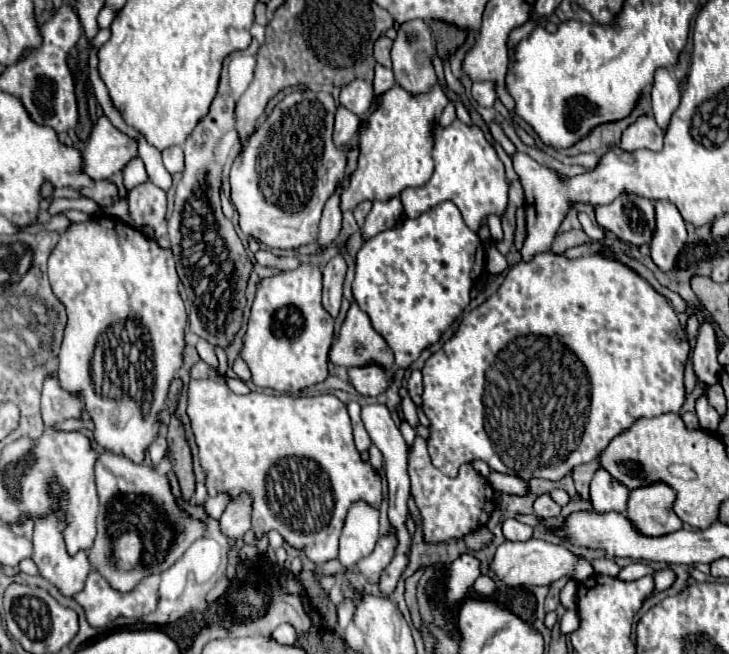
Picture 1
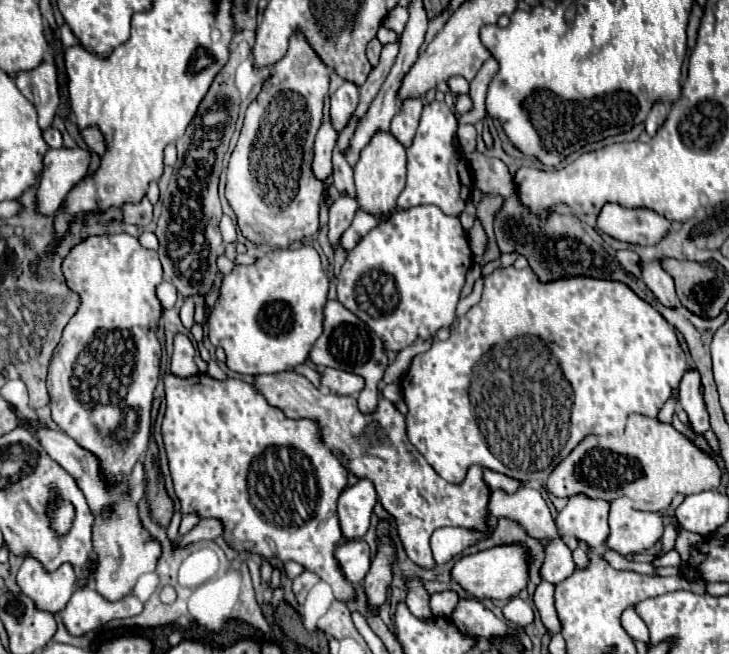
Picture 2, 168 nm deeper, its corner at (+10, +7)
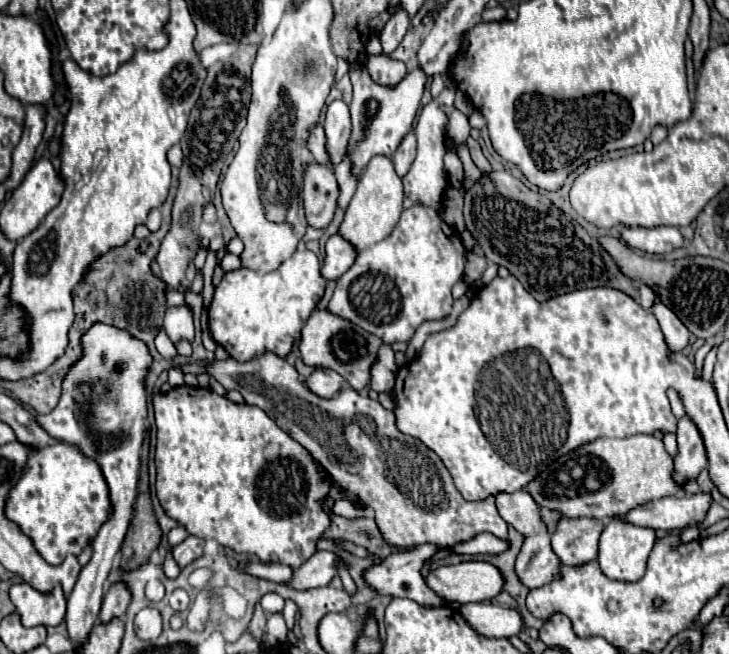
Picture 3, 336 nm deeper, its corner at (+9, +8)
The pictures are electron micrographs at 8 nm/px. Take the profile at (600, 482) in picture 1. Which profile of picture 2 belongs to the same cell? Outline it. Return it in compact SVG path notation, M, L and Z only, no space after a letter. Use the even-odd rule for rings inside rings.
M575 494L575 496L571 496L569 502L567 502L567 506L559 512L559 516L555 520L563 542L571 550L577 548L577 540L585 540L591 548L603 548L605 542L607 542L607 536L609 536L609 524L607 524L609 506L611 506L611 502L601 500L601 498L589 498L587 494Z

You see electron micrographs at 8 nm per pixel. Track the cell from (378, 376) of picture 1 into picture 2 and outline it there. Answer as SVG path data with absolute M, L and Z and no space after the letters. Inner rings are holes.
M325 368L321 372L321 384L325 388L329 388L331 392L337 392L337 394L357 394L357 392L363 390L365 380L359 374L353 374L353 372Z

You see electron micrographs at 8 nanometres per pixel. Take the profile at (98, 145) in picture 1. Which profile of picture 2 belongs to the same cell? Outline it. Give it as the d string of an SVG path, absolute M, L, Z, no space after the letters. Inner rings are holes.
M59 148L45 154L45 168L39 182L39 210L43 214L53 214L69 194L69 190L79 184L91 164L91 152L85 148Z

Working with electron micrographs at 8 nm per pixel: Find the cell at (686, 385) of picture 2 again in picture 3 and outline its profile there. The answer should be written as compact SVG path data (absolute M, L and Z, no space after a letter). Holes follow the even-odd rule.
M682 417L678 421L676 441L678 441L678 453L674 457L672 479L676 485L684 487L688 481L696 481L698 475L704 471L706 449L704 449L698 429L688 417Z

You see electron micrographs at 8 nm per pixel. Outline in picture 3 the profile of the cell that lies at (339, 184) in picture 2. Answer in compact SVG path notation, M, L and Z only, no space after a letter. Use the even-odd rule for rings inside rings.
M316 123L316 125L310 129L306 147L308 147L308 151L314 155L314 159L316 159L318 163L326 163L326 139L324 139L324 129L322 129L320 123Z

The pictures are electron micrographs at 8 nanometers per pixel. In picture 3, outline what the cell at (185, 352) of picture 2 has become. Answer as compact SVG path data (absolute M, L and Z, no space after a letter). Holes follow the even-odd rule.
M180 305L180 307L170 307L166 311L164 317L164 331L168 333L168 337L176 343L180 339L194 339L194 317L192 317L192 309L188 305Z

